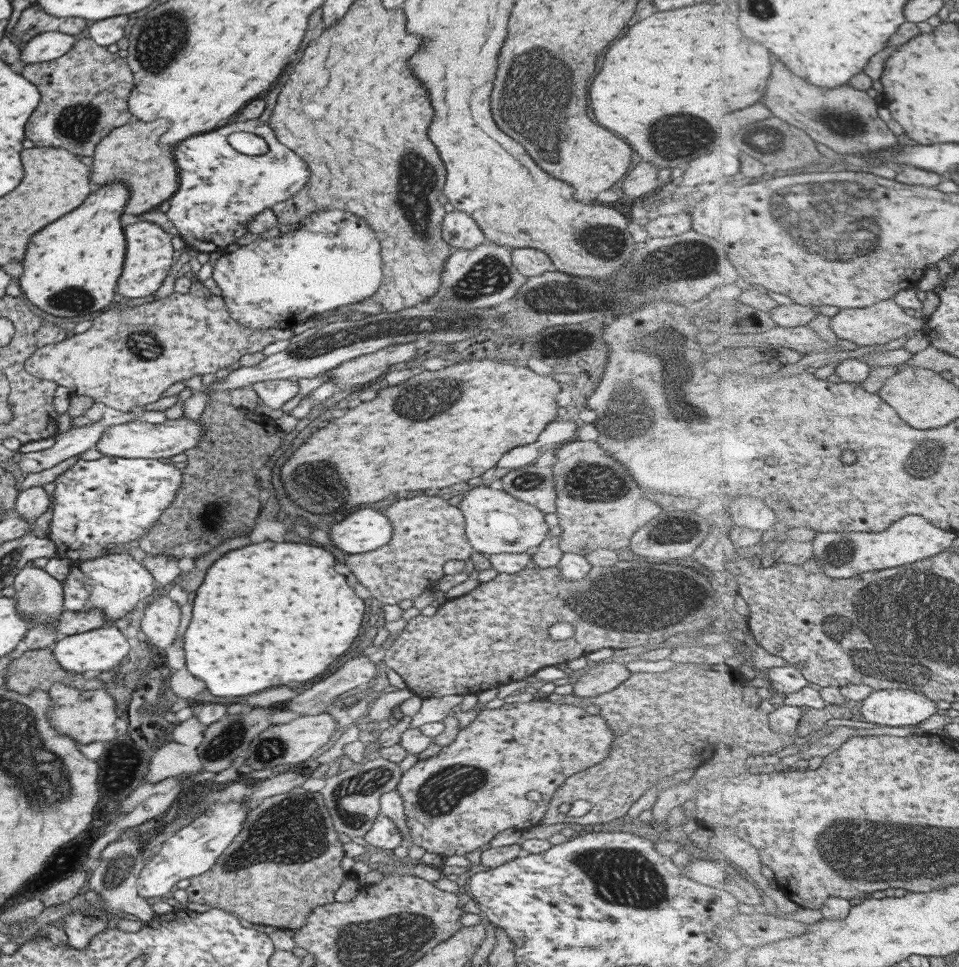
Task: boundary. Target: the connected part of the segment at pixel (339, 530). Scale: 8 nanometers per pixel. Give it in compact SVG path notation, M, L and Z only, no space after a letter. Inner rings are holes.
M357 510L329 528L331 542L347 554L364 553L383 546L390 537L390 522L375 510Z

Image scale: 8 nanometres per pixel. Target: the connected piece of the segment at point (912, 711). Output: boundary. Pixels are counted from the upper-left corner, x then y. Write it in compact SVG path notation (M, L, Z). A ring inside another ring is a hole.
M913 690L874 691L862 702L861 716L868 723L889 727L912 727L939 712L936 700Z

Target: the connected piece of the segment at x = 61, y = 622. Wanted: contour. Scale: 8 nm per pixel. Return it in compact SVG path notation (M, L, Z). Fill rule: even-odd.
M99 609L88 611L63 610L57 620L56 627L61 636L81 634L88 630L95 630L106 624L104 612Z

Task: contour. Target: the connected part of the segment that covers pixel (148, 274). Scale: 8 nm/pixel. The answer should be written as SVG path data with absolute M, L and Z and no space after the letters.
M142 221L125 225L123 238L125 240L125 252L121 276L117 280L117 294L125 299L149 296L149 294L154 293L154 290L157 290L158 286L161 286L167 277L168 270L171 270L173 266L172 237L159 226Z

